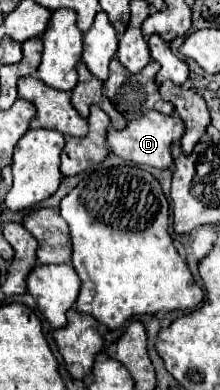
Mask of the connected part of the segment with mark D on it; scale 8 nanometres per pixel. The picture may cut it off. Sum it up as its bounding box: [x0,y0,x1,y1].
[108,110,184,168]

